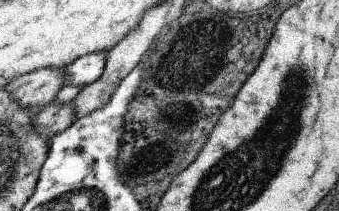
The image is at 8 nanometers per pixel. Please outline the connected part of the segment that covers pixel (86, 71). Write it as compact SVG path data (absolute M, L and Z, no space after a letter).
M106 50L103 52L93 52L76 58L73 62L63 67L63 87L79 86L85 88L95 82L101 76L103 64L105 64Z

